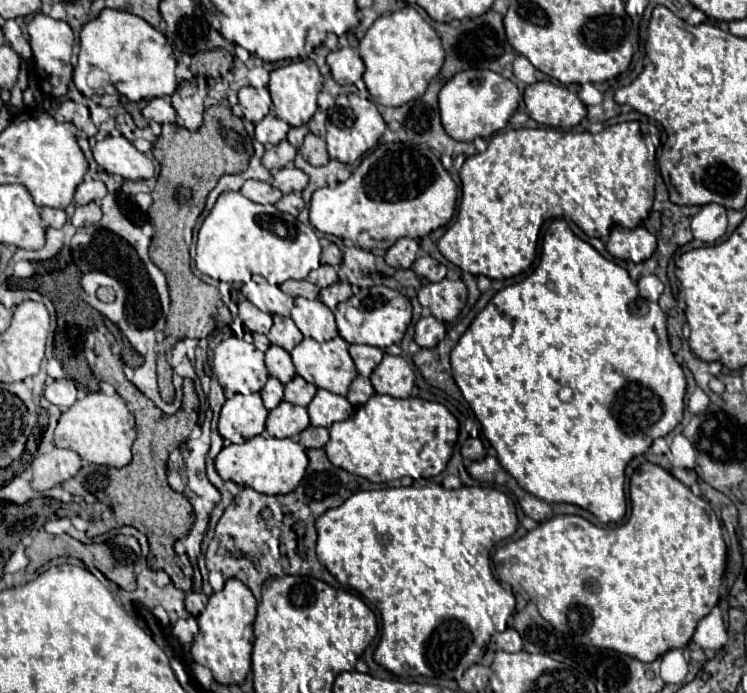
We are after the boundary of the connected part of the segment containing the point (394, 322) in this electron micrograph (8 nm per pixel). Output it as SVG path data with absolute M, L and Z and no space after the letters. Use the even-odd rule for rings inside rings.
M371 286L365 290L355 292L347 302L341 302L335 310L335 320L339 334L349 342L349 344L369 344L377 348L387 348L391 344L399 344L409 322L411 322L411 302L401 296L397 290L391 290L387 286ZM381 292L381 294L377 294ZM349 308L359 310L359 324L351 322L347 318Z

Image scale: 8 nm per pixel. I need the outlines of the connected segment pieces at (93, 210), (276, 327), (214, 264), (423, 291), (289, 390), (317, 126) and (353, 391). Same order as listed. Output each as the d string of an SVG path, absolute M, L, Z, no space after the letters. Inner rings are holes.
M91 202L91 204L85 204L85 206L77 206L71 222L75 228L83 228L83 226L91 226L91 224L97 224L101 220L101 208Z
M273 316L273 328L269 330L267 338L271 340L271 344L275 346L281 346L285 348L287 352L291 352L301 340L303 340L303 334L299 332L299 328L295 326L295 322L291 318L285 318L285 316Z
M227 192L217 198L213 210L207 214L207 218L199 228L195 266L199 272L219 282L237 282L247 270L251 274L261 274L271 286L279 286L291 278L305 280L311 270L319 268L319 256L321 256L321 244L311 226L299 222L291 214L277 210L271 204L255 204L247 200L241 192Z
M461 280L424 281L417 293L418 301L441 322L453 322L465 306L467 288Z
M295 376L287 386L285 386L285 400L297 406L307 406L313 396L317 394L317 388L309 382L305 382L301 376Z
M317 110L317 112L315 112L315 116L313 116L313 118L307 122L307 126L309 126L309 130L311 130L313 134L317 134L317 136L321 136L321 138L323 138L325 120L327 120L325 112L323 112L323 110Z
M357 376L349 388L349 394L347 394L347 400L353 404L353 406L361 406L365 404L371 396L375 394L373 390L373 384L369 378L363 378L363 376Z

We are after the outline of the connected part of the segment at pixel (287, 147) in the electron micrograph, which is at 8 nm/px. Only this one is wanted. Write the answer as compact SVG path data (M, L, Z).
M279 142L277 146L269 146L267 152L263 154L263 166L269 168L269 170L279 170L279 168L285 168L293 162L297 150L287 142Z

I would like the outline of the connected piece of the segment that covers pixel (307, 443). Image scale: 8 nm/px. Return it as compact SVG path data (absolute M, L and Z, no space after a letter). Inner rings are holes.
M309 426L299 434L299 444L305 448L323 448L329 440L329 430L327 428L315 428Z

